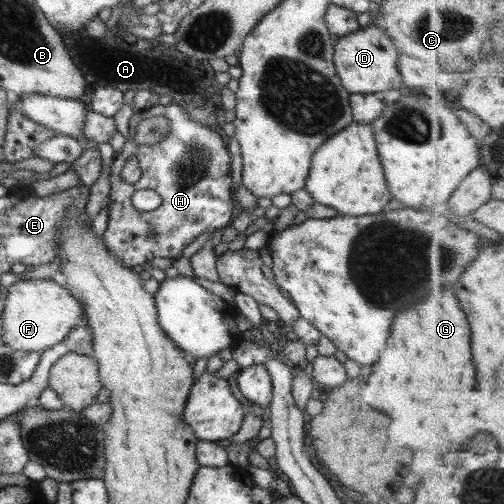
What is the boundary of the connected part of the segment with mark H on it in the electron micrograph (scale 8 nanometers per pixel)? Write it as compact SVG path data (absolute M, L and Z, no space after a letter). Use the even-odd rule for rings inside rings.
M171 103L167 106L166 116L170 122L170 132L166 140L153 145L137 145L133 142L134 129L144 118L143 112L132 115L129 120L129 132L123 148L111 163L108 194L108 220L105 231L103 231L103 245L107 251L119 259L125 267L132 267L135 264L149 262L152 258L177 259L181 251L188 244L191 244L202 232L211 232L215 228L225 227L233 216L233 209L236 207L231 200L231 154L226 148L227 138L223 136L219 128L210 128L202 125L201 122L188 118L185 111ZM127 157L137 157L140 170L139 179L134 183L127 183L121 179L121 168ZM149 189L155 191L160 198L160 206L150 212L140 212L131 205L131 194L135 190Z

